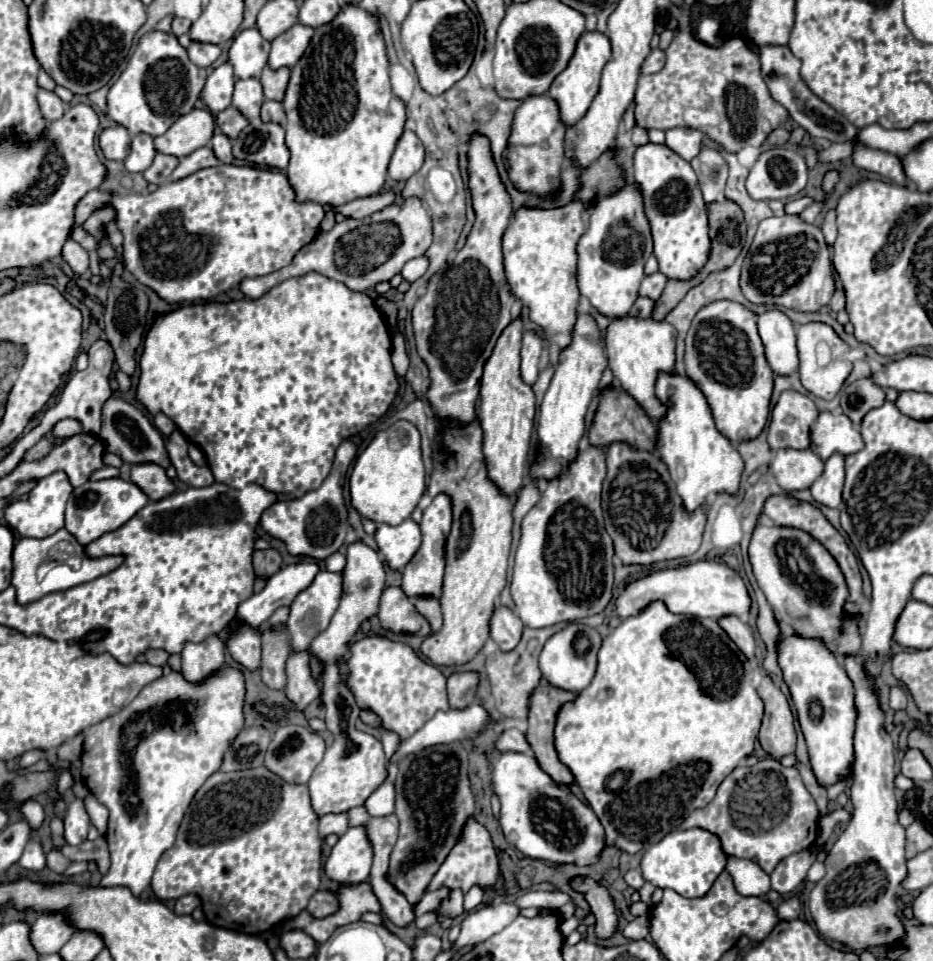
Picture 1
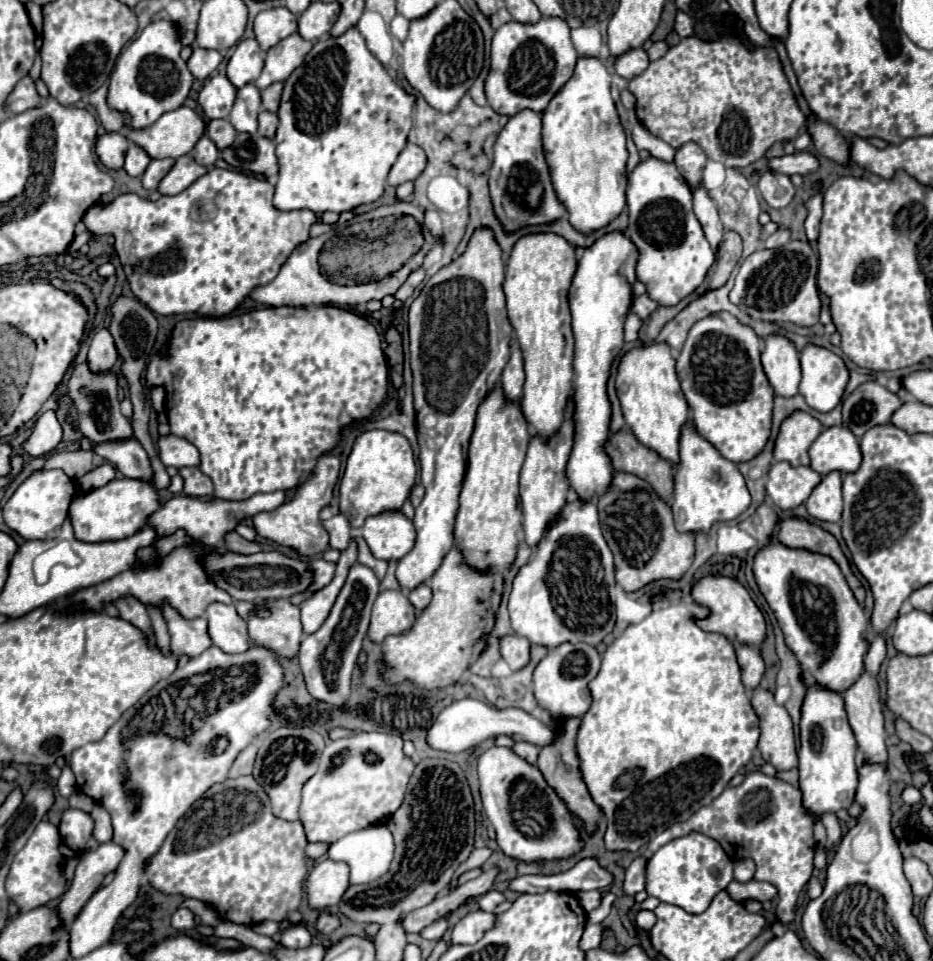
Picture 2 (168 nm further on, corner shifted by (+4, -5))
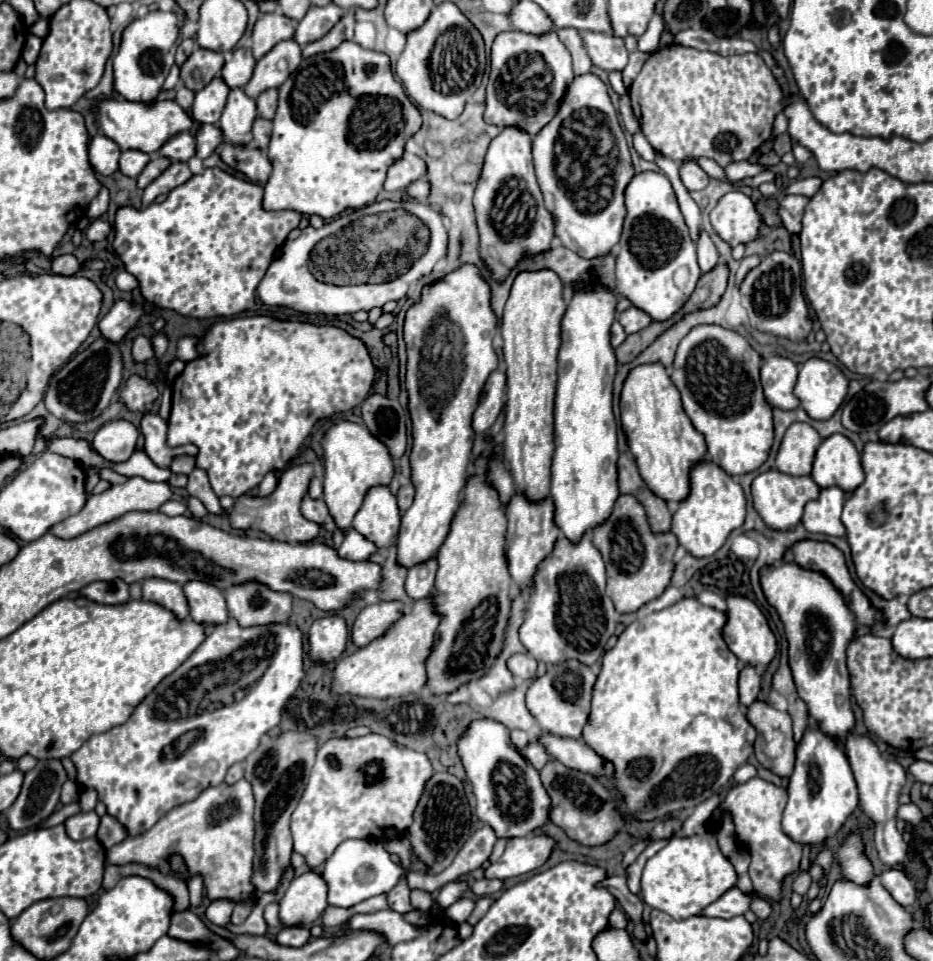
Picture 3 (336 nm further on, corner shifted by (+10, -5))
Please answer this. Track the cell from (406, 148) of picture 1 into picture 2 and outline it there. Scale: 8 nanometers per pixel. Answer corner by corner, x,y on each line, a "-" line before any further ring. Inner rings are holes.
407,143
405,149
399,153
397,161
393,163
389,177
387,177
387,183
397,187
405,181
413,181
415,177
421,175
421,171
425,169
425,163
427,163
425,151
415,143

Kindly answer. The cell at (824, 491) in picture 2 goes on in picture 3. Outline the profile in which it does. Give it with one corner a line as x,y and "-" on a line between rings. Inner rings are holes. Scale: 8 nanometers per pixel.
839,487
823,489
815,501
809,501
805,505
803,527
809,533
845,537
845,525
841,523
843,505
845,505
845,493

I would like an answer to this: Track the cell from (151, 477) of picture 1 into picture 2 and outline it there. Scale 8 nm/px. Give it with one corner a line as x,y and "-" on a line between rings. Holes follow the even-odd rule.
83,437
81,439
81,449
83,451
93,451
93,453
105,457
107,461
115,463
115,467
129,479
147,481
151,485
155,483
153,467
149,463
149,457
147,457
145,449
141,447
141,443
137,439
109,441
109,443
95,445
87,437

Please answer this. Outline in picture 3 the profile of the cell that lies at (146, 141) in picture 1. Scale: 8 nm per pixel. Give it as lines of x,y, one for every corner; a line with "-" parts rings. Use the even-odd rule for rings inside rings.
135,149
123,151
121,159
119,159
119,171
127,177
137,177
145,169
149,159
151,157
147,153
141,153
141,151
135,151

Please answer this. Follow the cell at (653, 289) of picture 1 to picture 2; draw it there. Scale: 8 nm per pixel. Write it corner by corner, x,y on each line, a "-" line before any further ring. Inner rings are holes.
647,293
639,295
633,299
633,305
631,305
631,311
637,313
641,319
647,319
659,305
655,301
651,301
651,297
647,297

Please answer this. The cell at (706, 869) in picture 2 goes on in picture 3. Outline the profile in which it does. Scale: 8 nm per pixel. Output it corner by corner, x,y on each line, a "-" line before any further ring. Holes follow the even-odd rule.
711,833
693,837
673,837
667,847
657,851
643,869
641,897
659,911
665,911
673,919
681,921
699,915
707,905
717,901
725,891
737,885
737,873
731,861
721,853
717,839

